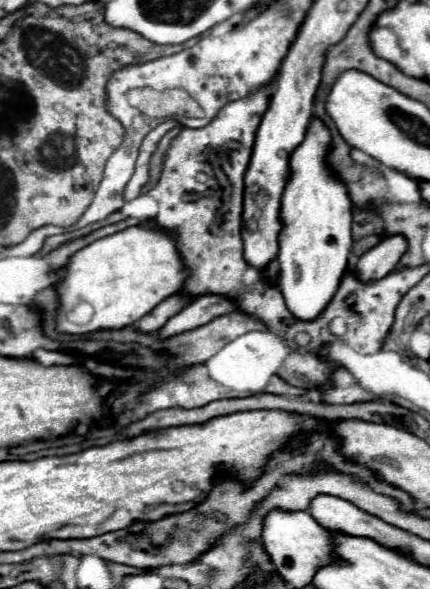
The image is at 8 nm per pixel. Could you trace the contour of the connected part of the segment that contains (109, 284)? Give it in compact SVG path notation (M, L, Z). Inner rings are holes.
M150 225L128 227L82 247L68 259L64 273L56 281L60 303L54 315L56 331L66 335L90 335L100 329L134 325L142 315L162 303L162 299L174 295L178 283L182 283L182 263L178 263L178 255L174 255L174 243L170 243L166 235L158 235ZM80 303L92 307L90 321L68 321L68 313Z

